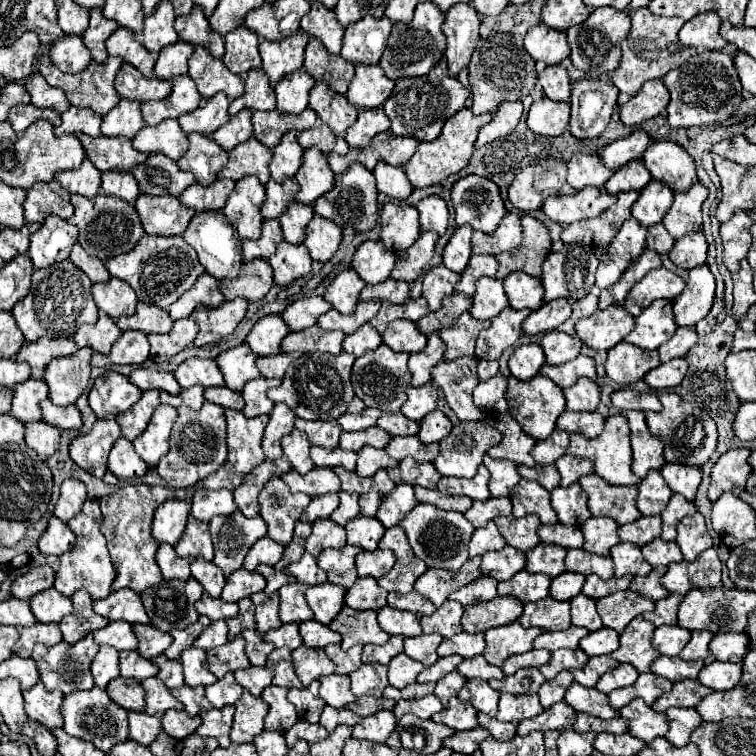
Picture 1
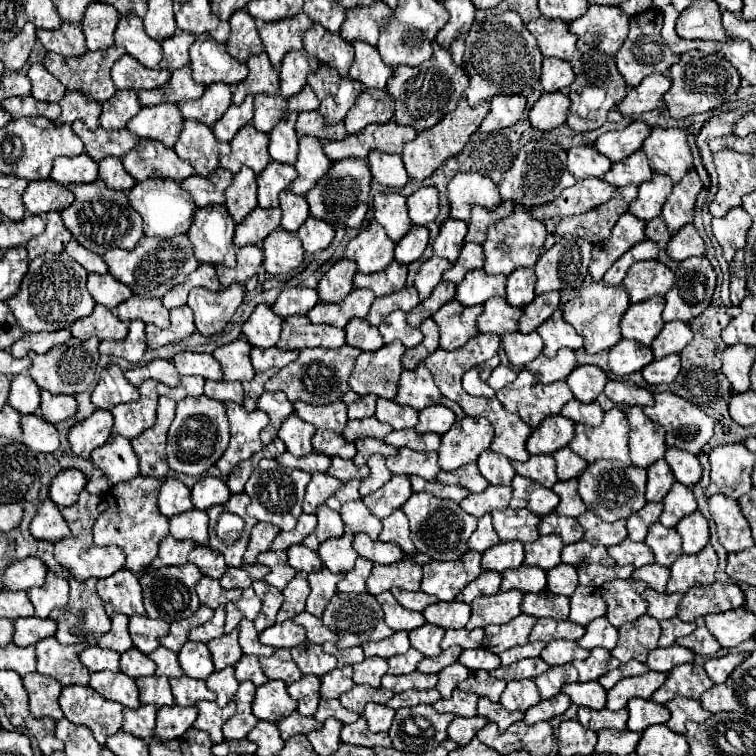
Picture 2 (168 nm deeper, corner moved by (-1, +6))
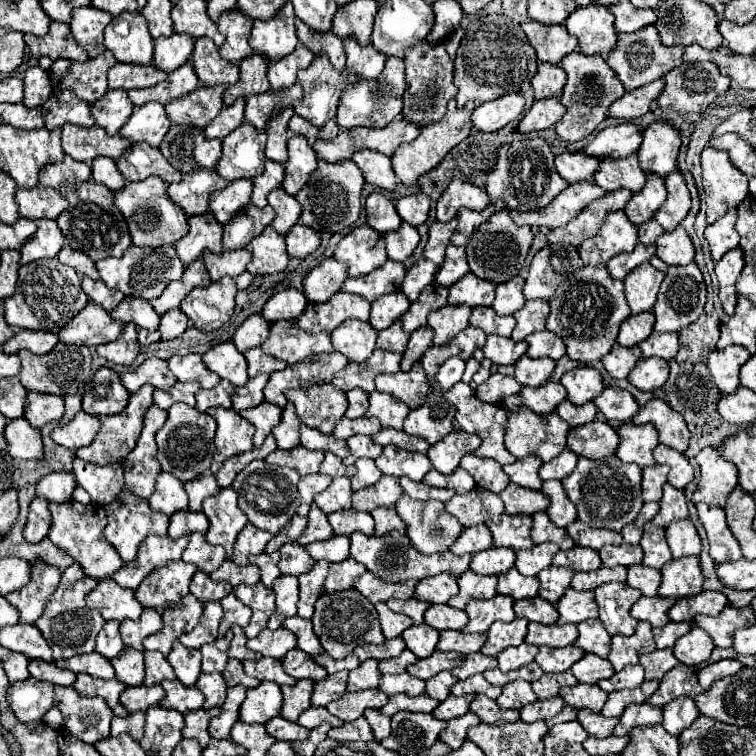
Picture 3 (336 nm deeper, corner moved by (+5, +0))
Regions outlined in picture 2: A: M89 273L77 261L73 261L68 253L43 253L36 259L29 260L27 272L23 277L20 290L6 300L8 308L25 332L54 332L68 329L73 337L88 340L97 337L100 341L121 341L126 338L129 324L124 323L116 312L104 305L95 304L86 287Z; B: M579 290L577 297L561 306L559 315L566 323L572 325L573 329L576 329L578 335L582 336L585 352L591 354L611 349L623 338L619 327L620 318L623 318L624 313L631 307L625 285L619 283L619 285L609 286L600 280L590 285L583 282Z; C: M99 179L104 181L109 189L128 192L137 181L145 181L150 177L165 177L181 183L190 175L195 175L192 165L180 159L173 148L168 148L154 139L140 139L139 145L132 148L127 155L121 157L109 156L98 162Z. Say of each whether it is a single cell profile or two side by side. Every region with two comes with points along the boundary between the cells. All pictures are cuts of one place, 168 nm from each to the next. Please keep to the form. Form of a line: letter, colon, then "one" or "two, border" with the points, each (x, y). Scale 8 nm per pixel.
A: two, border (95, 304), (92, 311), (86, 316), (77, 318), (69, 326), (70, 329)
B: one
C: two, border (122, 158), (123, 168), (136, 182)

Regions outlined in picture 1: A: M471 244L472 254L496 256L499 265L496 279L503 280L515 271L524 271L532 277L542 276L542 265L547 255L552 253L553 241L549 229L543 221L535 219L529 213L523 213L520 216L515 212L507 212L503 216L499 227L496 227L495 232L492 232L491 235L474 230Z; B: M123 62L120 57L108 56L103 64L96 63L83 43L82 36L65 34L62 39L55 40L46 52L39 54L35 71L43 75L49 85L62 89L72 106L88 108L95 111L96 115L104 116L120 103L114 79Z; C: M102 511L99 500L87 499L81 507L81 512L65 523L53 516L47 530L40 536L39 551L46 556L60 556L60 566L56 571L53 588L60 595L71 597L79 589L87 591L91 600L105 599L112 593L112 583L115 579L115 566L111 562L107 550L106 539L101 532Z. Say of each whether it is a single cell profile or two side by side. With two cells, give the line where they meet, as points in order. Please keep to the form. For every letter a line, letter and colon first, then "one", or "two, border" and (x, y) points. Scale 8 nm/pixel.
A: two, border (521, 216), (522, 240), (519, 246), (512, 250), (500, 252), (496, 256)
B: two, border (46, 51), (54, 64), (61, 70), (69, 73), (78, 72), (85, 68), (92, 60)
C: two, border (67, 523), (75, 540), (73, 546), (60, 556)

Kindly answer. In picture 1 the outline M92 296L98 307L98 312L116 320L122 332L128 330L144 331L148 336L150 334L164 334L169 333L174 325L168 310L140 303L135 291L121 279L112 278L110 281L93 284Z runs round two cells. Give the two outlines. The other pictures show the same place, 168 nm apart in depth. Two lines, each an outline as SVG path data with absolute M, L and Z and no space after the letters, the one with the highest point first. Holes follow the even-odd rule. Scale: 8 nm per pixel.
M117 278L93 284L92 296L98 312L113 320L135 314L140 303L130 285Z
M144 303L137 305L135 314L119 317L116 322L122 332L128 330L144 331L148 336L150 334L169 333L174 325L168 310Z

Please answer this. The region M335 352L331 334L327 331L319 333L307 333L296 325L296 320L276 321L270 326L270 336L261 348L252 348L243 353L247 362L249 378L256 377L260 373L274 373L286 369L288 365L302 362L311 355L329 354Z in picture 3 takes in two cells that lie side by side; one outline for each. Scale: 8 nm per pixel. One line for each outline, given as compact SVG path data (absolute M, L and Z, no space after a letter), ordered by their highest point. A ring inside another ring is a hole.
M296 320L272 323L270 336L261 345L261 348L263 353L286 361L288 365L302 362L311 355L335 352L330 332L307 333L296 325Z
M252 348L243 353L247 362L247 372L249 378L256 377L260 373L274 373L282 371L288 367L286 361L276 359L263 353L262 348Z

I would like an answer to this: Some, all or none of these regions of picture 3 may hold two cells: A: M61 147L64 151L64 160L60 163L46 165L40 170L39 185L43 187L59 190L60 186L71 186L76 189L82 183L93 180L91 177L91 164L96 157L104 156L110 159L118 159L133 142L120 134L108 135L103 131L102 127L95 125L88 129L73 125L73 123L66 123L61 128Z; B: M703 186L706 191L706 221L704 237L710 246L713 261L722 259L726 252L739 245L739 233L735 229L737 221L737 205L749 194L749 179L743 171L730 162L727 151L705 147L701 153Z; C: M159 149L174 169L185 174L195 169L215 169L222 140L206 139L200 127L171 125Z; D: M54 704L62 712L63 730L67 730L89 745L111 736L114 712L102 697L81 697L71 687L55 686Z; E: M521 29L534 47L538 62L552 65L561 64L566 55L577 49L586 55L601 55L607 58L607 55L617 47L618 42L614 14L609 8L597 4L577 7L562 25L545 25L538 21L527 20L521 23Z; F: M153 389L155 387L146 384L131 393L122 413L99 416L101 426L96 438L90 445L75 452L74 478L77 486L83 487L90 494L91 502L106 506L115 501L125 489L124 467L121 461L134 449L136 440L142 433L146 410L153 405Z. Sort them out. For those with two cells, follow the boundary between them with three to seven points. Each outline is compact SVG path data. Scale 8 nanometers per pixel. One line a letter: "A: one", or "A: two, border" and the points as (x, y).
A: two, border (65, 155), (68, 154), (77, 160), (90, 164)
B: two, border (736, 208), (730, 208), (721, 217), (708, 224)
C: one
D: one
E: two, border (563, 24), (576, 40), (578, 48)
F: two, border (76, 457), (97, 464), (105, 464), (115, 459), (120, 462)

